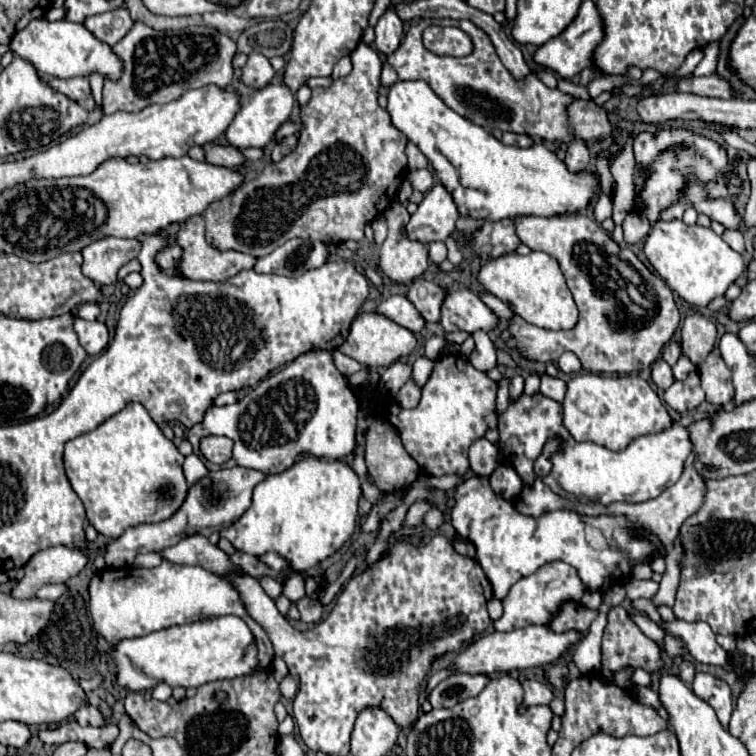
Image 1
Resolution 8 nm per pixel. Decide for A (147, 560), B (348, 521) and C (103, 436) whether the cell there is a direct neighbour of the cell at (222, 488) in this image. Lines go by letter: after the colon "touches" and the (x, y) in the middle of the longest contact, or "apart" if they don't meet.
A: touches (144, 553)
B: touches (247, 508)
C: touches (155, 522)

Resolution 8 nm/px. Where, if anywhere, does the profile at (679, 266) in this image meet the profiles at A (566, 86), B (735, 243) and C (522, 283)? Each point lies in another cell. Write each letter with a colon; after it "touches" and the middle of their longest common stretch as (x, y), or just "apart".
A: apart
B: touches (730, 246)
C: apart

